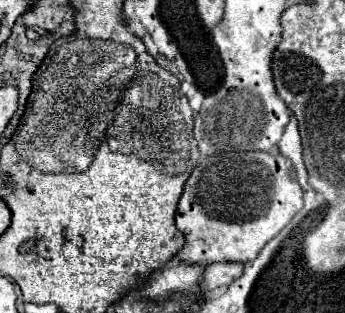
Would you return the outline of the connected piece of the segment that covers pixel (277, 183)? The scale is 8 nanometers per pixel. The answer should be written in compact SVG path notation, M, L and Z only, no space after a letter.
M242 151L200 157L192 175L184 185L184 193L176 211L176 227L184 233L186 245L178 253L180 259L200 265L218 261L240 261L248 263L256 259L264 243L274 239L302 209L302 187L296 179L296 169L280 151Z

